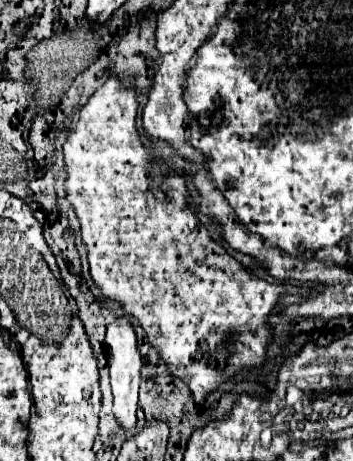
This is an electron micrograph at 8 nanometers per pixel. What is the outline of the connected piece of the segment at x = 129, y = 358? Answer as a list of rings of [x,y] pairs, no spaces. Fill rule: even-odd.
[[[120,319],[108,325],[106,331],[106,345],[108,345],[108,365],[110,365],[110,383],[114,393],[114,415],[118,423],[124,427],[128,435],[134,435],[136,431],[136,403],[138,403],[138,383],[140,383],[140,369],[142,369],[142,357],[138,353],[138,343],[134,329],[128,321]]]

